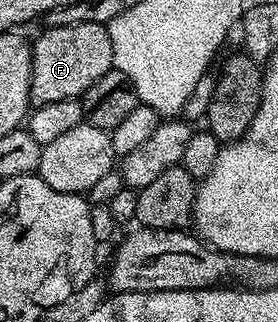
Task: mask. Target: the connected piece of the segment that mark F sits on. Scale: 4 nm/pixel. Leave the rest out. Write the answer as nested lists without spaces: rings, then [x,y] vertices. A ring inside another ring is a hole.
[[[78,23],[43,29],[31,43],[31,101],[38,105],[62,99],[79,99],[105,73],[113,70],[113,45],[106,26]]]

